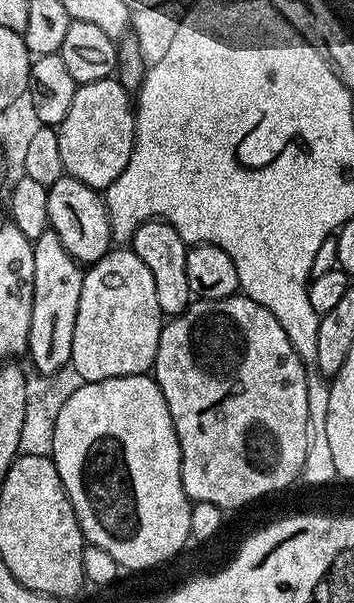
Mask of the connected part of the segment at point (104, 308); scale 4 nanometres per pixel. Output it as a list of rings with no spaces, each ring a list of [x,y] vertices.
[[[113,247],[102,259],[91,262],[84,273],[72,336],[70,366],[85,382],[148,373],[155,366],[160,332],[165,324],[166,314],[158,307],[158,295],[154,291],[154,275],[150,275],[150,267],[146,267],[146,263],[142,263],[142,259],[138,259],[131,248]]]

